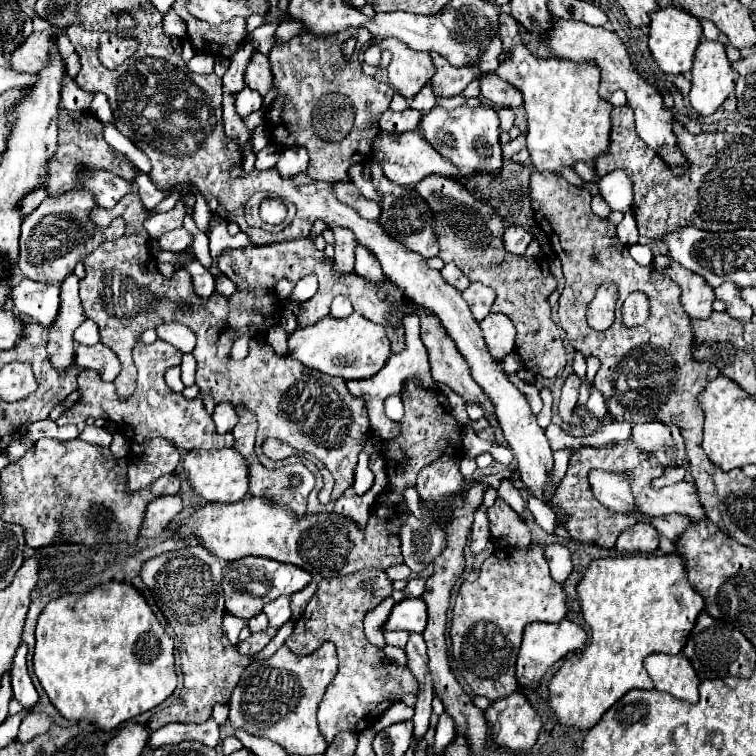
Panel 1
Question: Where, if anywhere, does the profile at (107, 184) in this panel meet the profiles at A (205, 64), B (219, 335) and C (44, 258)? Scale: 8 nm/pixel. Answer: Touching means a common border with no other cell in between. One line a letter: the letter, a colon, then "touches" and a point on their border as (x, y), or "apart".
A: apart
B: touches (117, 203)
C: touches (93, 195)

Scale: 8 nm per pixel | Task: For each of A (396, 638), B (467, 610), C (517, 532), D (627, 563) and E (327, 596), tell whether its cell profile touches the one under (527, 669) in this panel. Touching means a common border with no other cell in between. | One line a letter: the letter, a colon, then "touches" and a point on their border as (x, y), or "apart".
A: apart
B: touches (521, 643)
C: apart
D: touches (587, 641)
E: apart

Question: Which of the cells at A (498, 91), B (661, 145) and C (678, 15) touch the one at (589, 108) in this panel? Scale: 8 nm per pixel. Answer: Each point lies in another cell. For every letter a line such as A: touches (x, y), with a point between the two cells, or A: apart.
A: touches (512, 85)
B: touches (594, 65)
C: apart

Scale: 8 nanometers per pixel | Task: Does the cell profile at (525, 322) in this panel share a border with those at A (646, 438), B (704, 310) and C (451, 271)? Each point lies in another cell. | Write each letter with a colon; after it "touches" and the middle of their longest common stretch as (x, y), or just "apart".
A: apart
B: apart
C: touches (460, 271)

